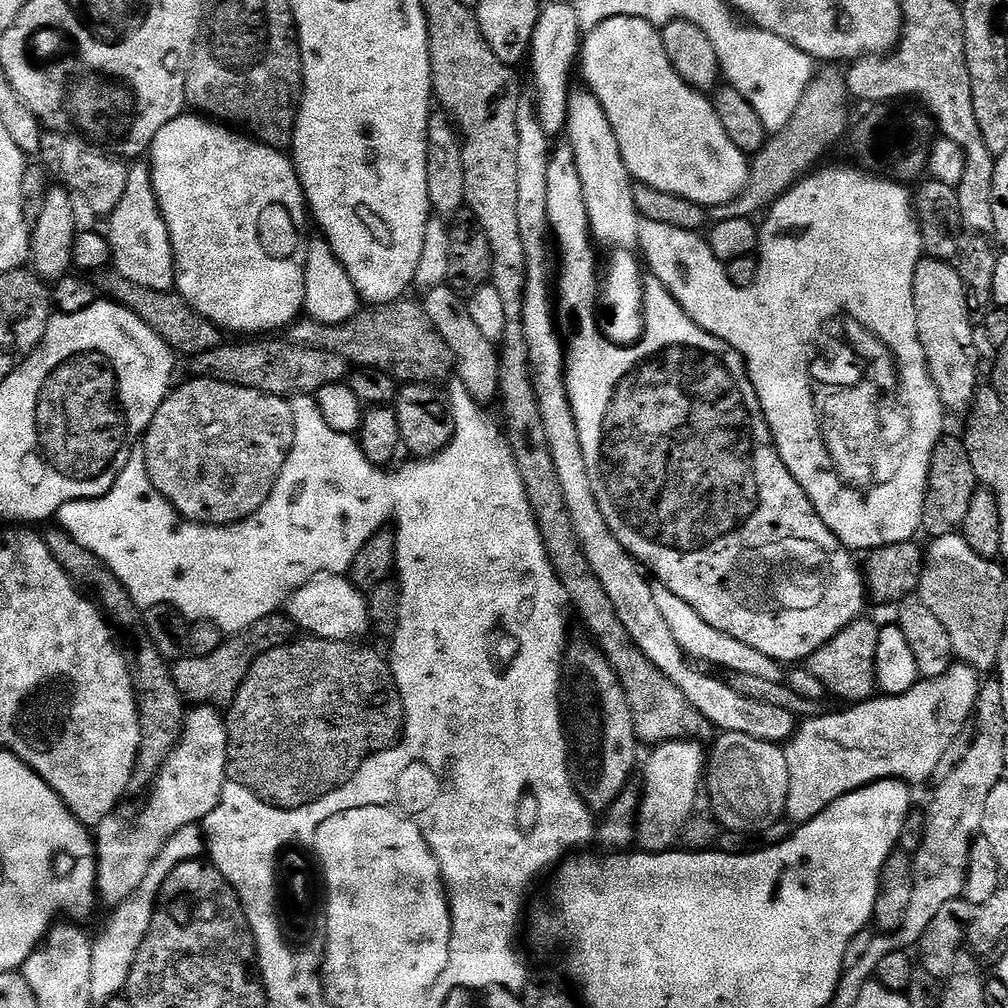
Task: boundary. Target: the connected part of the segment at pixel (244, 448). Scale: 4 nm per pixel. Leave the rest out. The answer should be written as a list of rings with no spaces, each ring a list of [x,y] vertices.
[[[192,378],[188,382],[189,384],[184,384],[181,388],[173,387],[169,391],[168,396],[162,402],[162,406],[158,406],[147,432],[142,437],[142,448],[144,444],[142,455],[146,462],[148,477],[153,486],[156,487],[156,493],[164,497],[185,521],[209,526],[239,524],[241,520],[247,520],[249,516],[253,516],[264,506],[266,498],[270,498],[270,494],[278,482],[278,474],[282,474],[282,466],[289,454],[292,453],[294,438],[296,437],[293,405],[290,406],[291,403],[282,397],[268,396],[266,393],[254,389],[239,388],[234,384],[216,381],[213,378]]]

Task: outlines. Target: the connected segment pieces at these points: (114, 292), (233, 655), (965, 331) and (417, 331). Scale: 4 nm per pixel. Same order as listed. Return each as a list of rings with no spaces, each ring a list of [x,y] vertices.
[[[112,274],[112,277],[105,282],[104,288],[109,292],[105,293],[115,303],[123,304],[129,312],[134,313],[137,321],[143,327],[145,324],[149,328],[147,331],[153,337],[161,336],[161,338],[156,338],[159,338],[167,347],[171,348],[173,353],[180,355],[181,352],[181,357],[184,358],[194,355],[207,357],[211,348],[216,350],[221,347],[221,329],[217,328],[215,324],[211,324],[210,321],[205,320],[203,316],[199,316],[187,302],[180,299],[175,291],[152,292],[149,288],[142,288],[137,284],[131,284],[128,280],[123,280],[118,274]]]
[[[251,631],[229,635],[224,643],[218,646],[218,650],[214,650],[214,654],[184,656],[176,664],[174,662],[171,667],[172,680],[181,697],[186,699],[188,696],[200,696],[197,705],[227,709],[234,702],[242,682],[248,677],[253,662],[274,646],[273,641],[252,640],[252,635]]]
[[[921,259],[920,265],[914,270],[912,293],[914,294],[918,338],[924,347],[928,373],[932,379],[932,385],[936,387],[936,393],[940,395],[941,405],[947,411],[949,408],[952,412],[965,411],[964,413],[967,413],[973,407],[978,395],[978,387],[976,388],[976,340],[972,337],[973,317],[968,311],[968,296],[964,293],[964,283],[959,271],[947,260]]]
[[[409,298],[361,310],[353,320],[331,326],[311,318],[301,318],[287,329],[287,339],[298,347],[317,348],[340,355],[349,365],[373,368],[388,378],[395,378],[401,385],[431,385],[432,380],[444,380],[454,368],[452,351],[442,342],[442,334],[434,330],[423,307]]]

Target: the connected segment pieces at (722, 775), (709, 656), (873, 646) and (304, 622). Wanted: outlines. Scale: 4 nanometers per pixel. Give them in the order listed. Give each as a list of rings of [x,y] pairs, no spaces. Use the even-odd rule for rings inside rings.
[[[725,732],[717,735],[715,740],[716,745],[710,748],[710,755],[706,760],[706,800],[708,796],[712,803],[711,815],[718,821],[719,827],[730,832],[763,834],[770,826],[785,819],[790,770],[786,770],[784,748],[737,732]]]
[[[653,587],[652,594],[654,606],[658,606],[662,618],[666,618],[666,626],[670,626],[670,634],[674,634],[685,656],[693,661],[705,660],[706,663],[713,664],[716,668],[728,668],[729,673],[741,672],[750,674],[754,678],[766,678],[767,680],[783,681],[785,679],[785,669],[777,661],[766,658],[764,654],[742,642],[730,639],[724,632],[714,630],[689,604],[682,602],[682,598],[674,595],[669,588]]]
[[[868,618],[853,622],[851,628],[843,628],[829,644],[824,644],[807,661],[806,668],[812,672],[829,693],[841,696],[850,704],[863,703],[873,699],[876,686],[876,655],[878,654],[878,634],[880,628],[872,625]]]
[[[332,574],[327,578],[317,578],[309,584],[303,584],[296,589],[286,601],[286,612],[291,623],[301,633],[311,634],[322,640],[355,641],[364,638],[370,632],[368,618],[368,601],[365,593],[361,592],[348,578]]]

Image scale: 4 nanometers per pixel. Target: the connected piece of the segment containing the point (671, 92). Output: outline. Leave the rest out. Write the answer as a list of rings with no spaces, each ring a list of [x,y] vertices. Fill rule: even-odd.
[[[619,16],[602,22],[598,28],[591,29],[582,40],[582,47],[578,57],[578,72],[579,75],[580,72],[584,75],[584,84],[588,87],[585,89],[595,96],[597,103],[602,106],[602,110],[612,127],[614,138],[618,142],[621,160],[626,170],[632,175],[633,181],[639,182],[643,187],[653,188],[658,192],[668,192],[671,196],[689,200],[705,210],[721,208],[723,204],[730,204],[743,194],[744,188],[748,185],[749,157],[742,150],[738,150],[738,146],[734,146],[734,142],[730,142],[726,130],[722,130],[722,122],[718,122],[713,101],[697,92],[696,89],[691,88],[677,74],[674,66],[670,66],[670,58],[666,58],[666,50],[664,49],[660,32],[649,24],[647,20]]]

